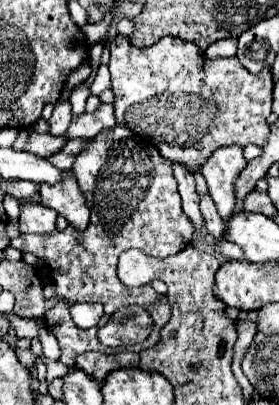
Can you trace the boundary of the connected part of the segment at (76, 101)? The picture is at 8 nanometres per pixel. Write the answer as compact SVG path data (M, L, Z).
M81 82L81 84L71 92L69 100L71 100L71 106L73 106L73 114L75 114L75 116L81 114L81 112L85 112L85 100L87 100L89 96L91 96L91 90L89 90L87 82Z

